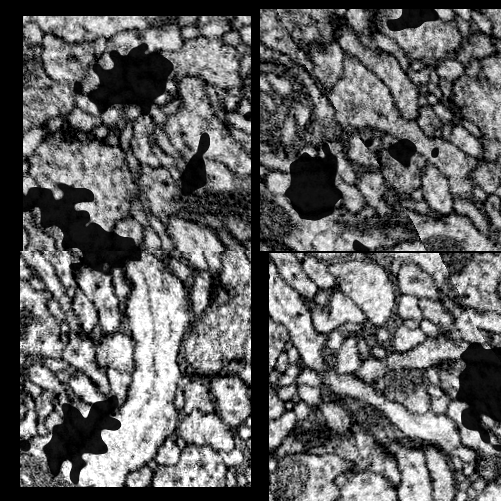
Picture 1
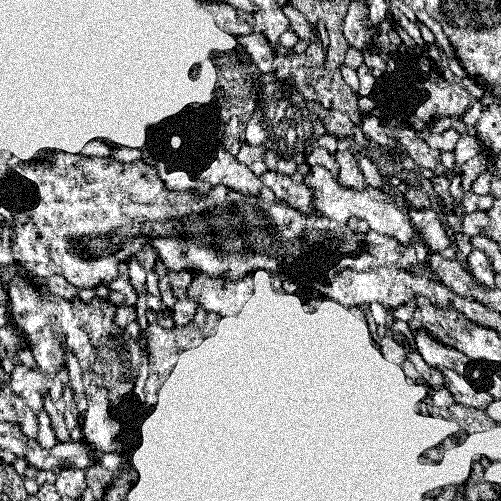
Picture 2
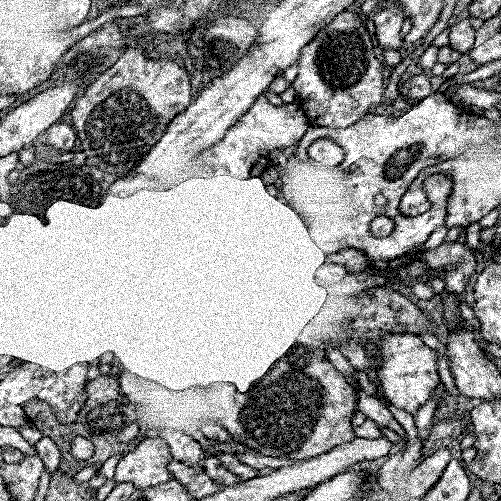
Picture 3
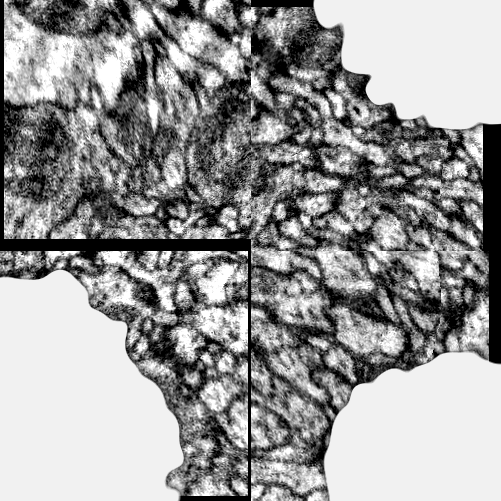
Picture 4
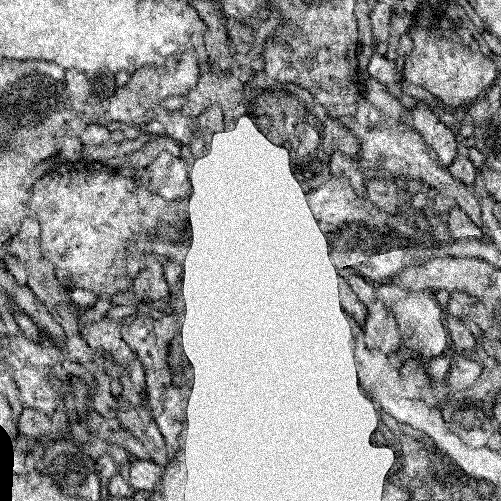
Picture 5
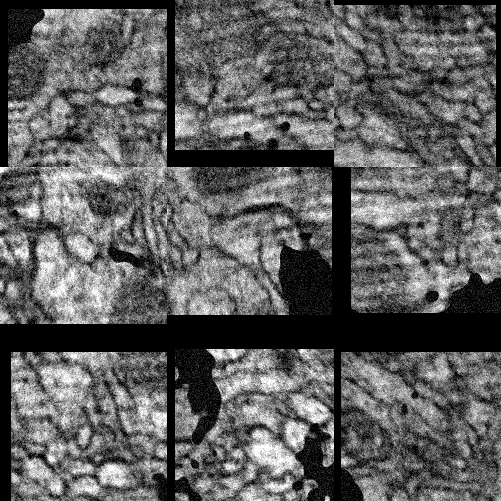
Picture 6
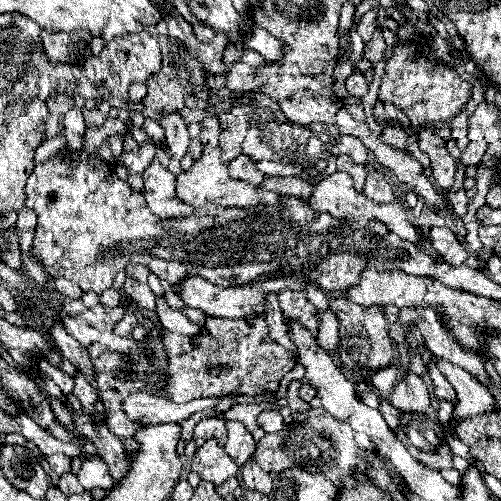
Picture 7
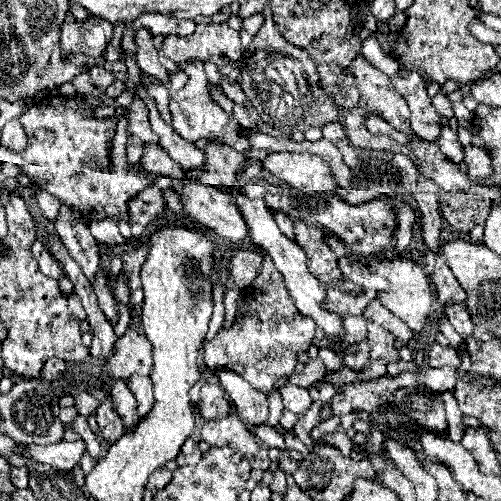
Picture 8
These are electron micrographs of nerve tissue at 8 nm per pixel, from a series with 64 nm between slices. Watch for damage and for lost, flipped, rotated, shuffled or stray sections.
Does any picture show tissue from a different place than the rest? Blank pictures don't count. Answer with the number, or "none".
3

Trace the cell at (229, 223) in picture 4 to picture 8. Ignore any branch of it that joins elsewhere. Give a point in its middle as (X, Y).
(146, 55)

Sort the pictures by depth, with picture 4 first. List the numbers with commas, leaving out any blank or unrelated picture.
4, 6, 2, 7, 5, 1, 8

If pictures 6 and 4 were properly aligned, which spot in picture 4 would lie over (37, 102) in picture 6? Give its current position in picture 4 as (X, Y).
(63, 203)

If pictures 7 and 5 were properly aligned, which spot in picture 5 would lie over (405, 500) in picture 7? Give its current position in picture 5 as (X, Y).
(461, 485)

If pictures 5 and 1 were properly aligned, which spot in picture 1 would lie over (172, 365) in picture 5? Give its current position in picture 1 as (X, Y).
(131, 316)

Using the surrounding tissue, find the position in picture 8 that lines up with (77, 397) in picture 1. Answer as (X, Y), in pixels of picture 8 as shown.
(104, 402)

